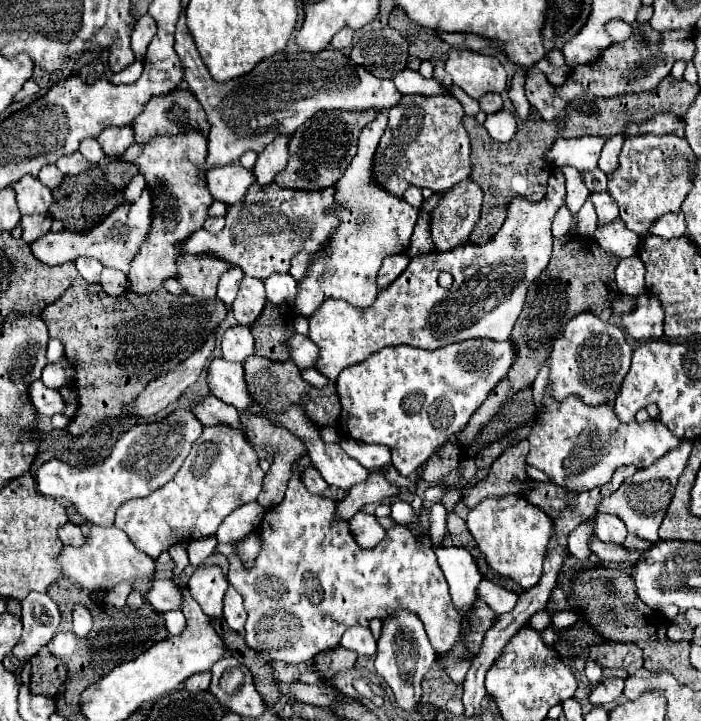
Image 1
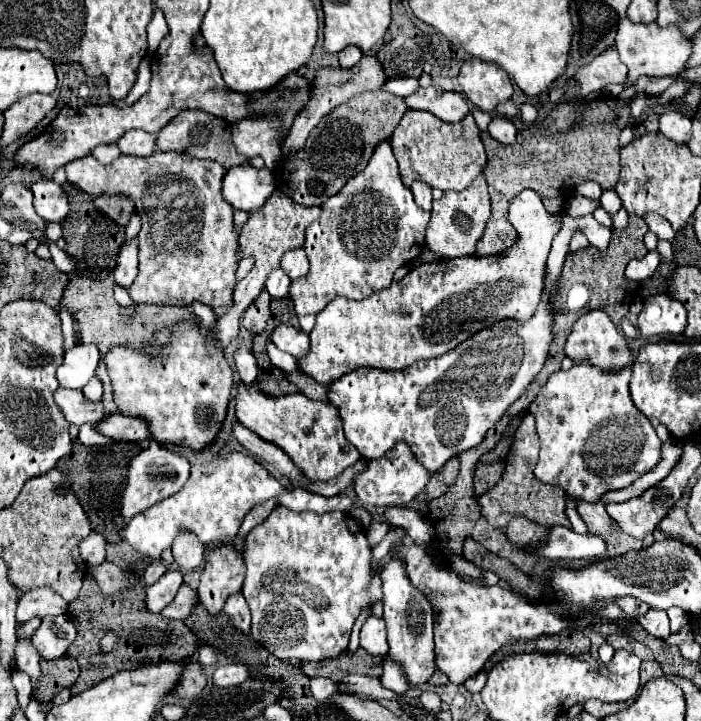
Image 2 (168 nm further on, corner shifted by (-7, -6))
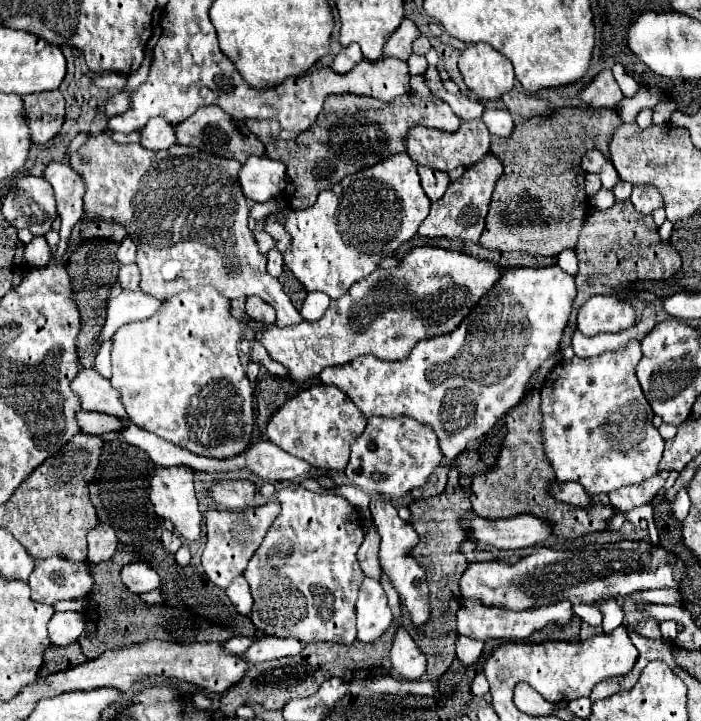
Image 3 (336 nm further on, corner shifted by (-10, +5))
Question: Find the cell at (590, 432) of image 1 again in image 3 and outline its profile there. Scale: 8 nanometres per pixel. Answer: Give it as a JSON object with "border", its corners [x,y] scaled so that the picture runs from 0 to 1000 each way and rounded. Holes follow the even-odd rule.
{"border":[[[899,474],[882,488],[862,488],[847,497],[802,499],[787,510],[773,533],[773,616],[776,630],[790,649],[796,669],[825,669],[842,688],[867,685],[896,671],[913,671],[939,655],[939,641],[947,624],[947,607],[939,602],[930,580],[933,571],[916,546],[913,530],[904,519],[913,502],[913,474]]]}

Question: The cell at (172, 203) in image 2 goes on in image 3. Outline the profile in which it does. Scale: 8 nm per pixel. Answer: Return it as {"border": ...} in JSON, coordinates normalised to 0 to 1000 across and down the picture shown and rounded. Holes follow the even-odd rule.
{"border":[[[157,186],[128,189],[111,211],[100,216],[100,230],[120,252],[120,300],[148,302],[174,311],[183,327],[194,336],[194,366],[203,377],[203,405],[228,419],[254,405],[302,397],[322,413],[371,411],[394,430],[394,452],[408,455],[428,449],[434,441],[405,408],[399,391],[379,377],[379,358],[368,350],[365,333],[354,316],[354,280],[340,255],[342,225],[328,219],[308,219],[282,205],[248,200],[240,208],[208,208],[200,200],[165,200]]]}

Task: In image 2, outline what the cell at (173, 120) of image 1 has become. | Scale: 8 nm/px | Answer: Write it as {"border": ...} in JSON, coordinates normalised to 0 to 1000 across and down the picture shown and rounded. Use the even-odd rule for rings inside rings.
{"border":[[[261,154],[252,160],[233,182],[224,187],[224,207],[227,209],[255,209],[267,212],[281,221],[301,221],[315,226],[321,234],[330,234],[335,229],[347,229],[352,218],[341,215],[332,196],[330,196],[330,173],[318,165],[307,165],[304,160],[292,154]]]}

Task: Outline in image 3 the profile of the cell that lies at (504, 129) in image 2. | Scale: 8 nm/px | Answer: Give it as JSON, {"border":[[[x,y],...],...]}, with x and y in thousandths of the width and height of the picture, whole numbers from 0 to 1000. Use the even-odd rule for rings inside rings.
{"border":[[[693,150],[688,166],[696,175],[699,186],[708,189],[728,189],[733,180],[733,166],[722,150]]]}

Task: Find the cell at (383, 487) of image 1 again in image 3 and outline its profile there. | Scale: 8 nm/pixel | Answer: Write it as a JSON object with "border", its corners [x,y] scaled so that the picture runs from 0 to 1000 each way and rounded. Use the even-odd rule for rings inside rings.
{"border":[[[573,577],[573,580],[531,580],[525,585],[519,602],[502,616],[499,641],[491,655],[505,674],[516,677],[525,685],[571,691],[579,682],[585,682],[588,677],[599,677],[611,666],[611,660],[619,655],[619,649],[628,646],[628,641],[631,641],[631,627],[625,621],[625,607],[605,588],[599,588],[588,580],[579,580],[579,577]]]}

